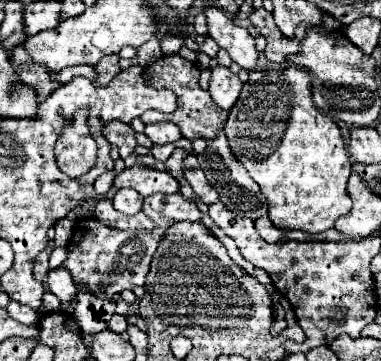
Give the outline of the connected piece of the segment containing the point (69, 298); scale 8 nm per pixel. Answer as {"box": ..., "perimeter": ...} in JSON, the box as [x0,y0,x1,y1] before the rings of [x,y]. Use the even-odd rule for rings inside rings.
{"box":[46,267,76,313],"perimeter":[[[58,267],[58,269],[48,273],[46,283],[48,283],[50,293],[54,293],[60,299],[60,303],[62,303],[60,311],[70,313],[70,303],[76,299],[76,287],[72,283],[72,275],[66,273],[64,267]]]}

